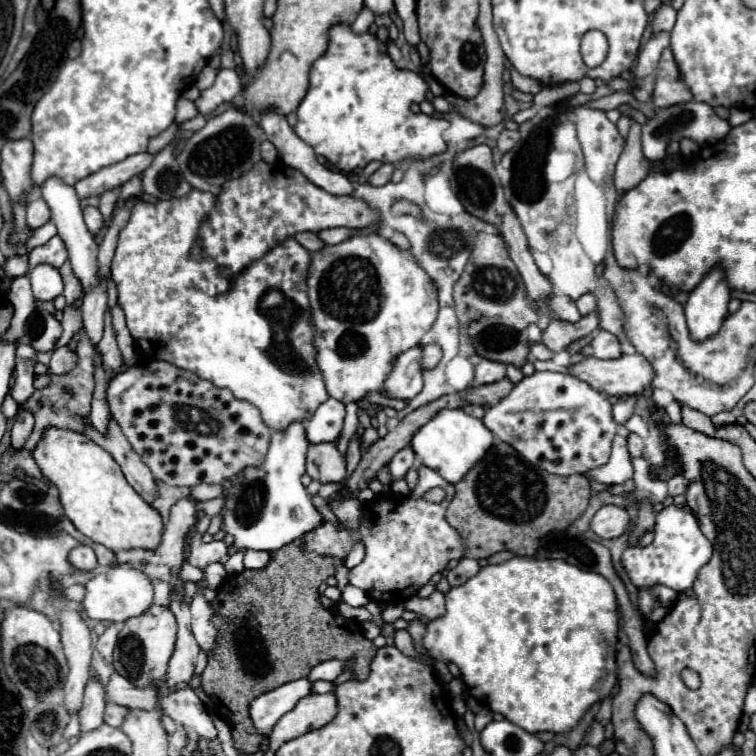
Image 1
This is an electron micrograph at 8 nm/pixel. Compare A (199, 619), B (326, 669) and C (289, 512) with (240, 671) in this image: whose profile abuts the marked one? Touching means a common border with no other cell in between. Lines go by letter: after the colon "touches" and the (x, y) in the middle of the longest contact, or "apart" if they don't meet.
A: touches (216, 625)
B: touches (318, 664)
C: touches (285, 544)

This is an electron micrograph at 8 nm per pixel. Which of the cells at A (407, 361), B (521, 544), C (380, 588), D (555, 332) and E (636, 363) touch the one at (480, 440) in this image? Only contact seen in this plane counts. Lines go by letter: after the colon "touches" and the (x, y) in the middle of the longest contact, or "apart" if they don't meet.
A: apart
B: touches (476, 463)
C: touches (437, 472)
D: apart
E: apart

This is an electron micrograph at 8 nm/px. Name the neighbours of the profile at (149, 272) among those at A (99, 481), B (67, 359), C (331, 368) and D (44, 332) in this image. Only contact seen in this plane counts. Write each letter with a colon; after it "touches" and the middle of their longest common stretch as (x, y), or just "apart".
A: apart
B: apart
C: touches (312, 329)
D: apart

